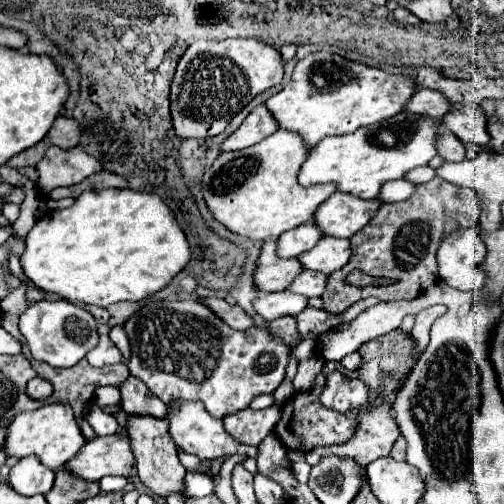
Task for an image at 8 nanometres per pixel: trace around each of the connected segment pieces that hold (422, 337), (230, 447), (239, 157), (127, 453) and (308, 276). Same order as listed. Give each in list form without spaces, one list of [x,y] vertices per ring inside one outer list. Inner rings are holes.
[[[434,305],[426,310],[422,310],[418,316],[416,316],[416,322],[414,322],[414,328],[410,332],[412,340],[416,342],[418,348],[414,348],[414,352],[422,352],[426,346],[428,346],[428,340],[430,340],[430,326],[436,318],[440,318],[446,313],[446,306],[444,305]]]
[[[170,402],[168,404],[168,432],[170,432],[170,438],[172,442],[188,452],[188,454],[194,454],[202,460],[212,460],[212,458],[220,458],[220,456],[232,456],[232,454],[247,454],[250,457],[257,458],[258,448],[254,446],[244,446],[244,444],[238,444],[232,440],[232,436],[224,430],[222,426],[222,420],[216,420],[212,418],[204,404],[202,402]]]
[[[278,130],[262,142],[236,150],[222,152],[202,176],[202,192],[212,216],[230,232],[250,238],[268,240],[312,220],[316,208],[336,192],[334,184],[316,184],[304,188],[296,176],[310,148],[304,146],[298,134]]]
[[[122,434],[98,436],[84,444],[84,450],[68,462],[68,472],[82,480],[100,480],[106,474],[112,476],[136,476],[136,460],[130,450],[130,442]]]
[[[302,270],[294,282],[288,286],[290,292],[296,292],[296,294],[302,294],[306,298],[314,298],[314,296],[320,296],[326,288],[326,274],[320,274],[320,272],[312,272],[312,270]]]

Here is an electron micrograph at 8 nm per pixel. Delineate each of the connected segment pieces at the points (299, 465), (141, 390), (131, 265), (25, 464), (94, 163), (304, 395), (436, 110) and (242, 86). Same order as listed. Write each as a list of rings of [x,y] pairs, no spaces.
[[[294,462],[294,464],[292,464],[292,472],[294,472],[294,476],[296,476],[302,484],[306,484],[306,482],[308,482],[308,474],[310,474],[310,464],[308,464],[308,462]]]
[[[126,378],[124,386],[120,386],[120,394],[122,410],[126,414],[148,414],[156,418],[166,418],[164,402],[158,396],[154,396],[138,378]]]
[[[130,188],[80,194],[74,206],[52,210],[38,220],[28,232],[24,244],[26,248],[20,256],[20,264],[34,286],[64,300],[100,308],[108,308],[110,304],[124,300],[146,300],[160,292],[190,260],[188,240],[164,200],[158,194],[136,192]]]
[[[36,456],[20,458],[10,470],[8,484],[22,496],[46,494],[54,484],[54,472],[48,470]]]
[[[50,146],[44,158],[36,164],[38,192],[42,198],[48,198],[54,188],[74,186],[100,170],[100,160],[84,154],[80,146],[72,150],[60,150],[58,146]]]
[[[320,376],[316,380],[318,382],[314,384],[314,388],[310,392],[296,392],[282,406],[282,418],[276,424],[274,434],[280,438],[280,442],[286,448],[308,452],[308,450],[312,450],[316,446],[344,444],[346,440],[350,440],[350,436],[356,430],[356,414],[358,414],[358,410],[352,410],[348,414],[340,414],[340,412],[332,412],[332,410],[314,410],[314,402],[318,402],[318,398],[322,394],[322,386],[324,386],[322,384],[324,380],[320,380]]]
[[[418,88],[416,94],[408,100],[408,106],[404,106],[404,112],[414,112],[420,116],[430,116],[430,118],[442,118],[446,112],[450,112],[452,104],[436,90],[428,88]]]
[[[228,38],[228,40],[198,40],[182,54],[176,74],[172,78],[172,90],[170,90],[170,116],[172,126],[178,138],[208,138],[222,134],[224,128],[230,124],[230,120],[258,94],[264,90],[276,86],[282,82],[284,74],[284,62],[276,48],[254,40],[254,38]]]

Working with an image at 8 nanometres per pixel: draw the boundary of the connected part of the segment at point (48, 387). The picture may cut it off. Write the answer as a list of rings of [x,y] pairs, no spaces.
[[[34,378],[28,382],[28,396],[34,400],[44,400],[52,394],[52,384],[42,380],[42,378]]]

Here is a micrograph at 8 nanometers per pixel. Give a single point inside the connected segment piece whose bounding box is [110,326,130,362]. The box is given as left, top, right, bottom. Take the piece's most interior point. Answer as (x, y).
(117, 334)

